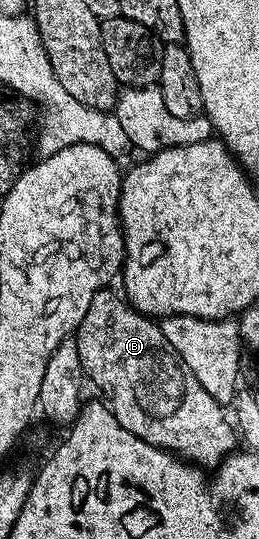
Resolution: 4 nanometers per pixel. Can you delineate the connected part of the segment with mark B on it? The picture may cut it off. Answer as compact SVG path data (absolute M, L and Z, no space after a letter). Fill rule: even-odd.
M102 289L97 291L95 297L91 297L91 305L87 305L87 313L83 313L83 321L77 326L75 338L84 378L86 380L89 378L90 381L105 394L103 399L107 404L110 413L115 417L115 421L119 421L119 425L123 425L123 429L127 429L127 433L131 433L136 439L142 439L143 441L150 443L160 451L167 451L170 455L176 455L182 460L188 461L190 464L196 465L202 469L216 468L221 460L226 458L226 456L236 448L233 446L236 444L238 445L239 443L238 436L233 433L231 427L224 421L222 404L217 403L215 397L211 397L211 393L207 393L207 389L203 389L203 385L199 385L197 379L186 374L182 364L169 348L168 341L163 337L160 326L155 325L154 320L150 318L150 316L142 315L140 311L134 311L118 292L117 295L113 292L113 289Z

